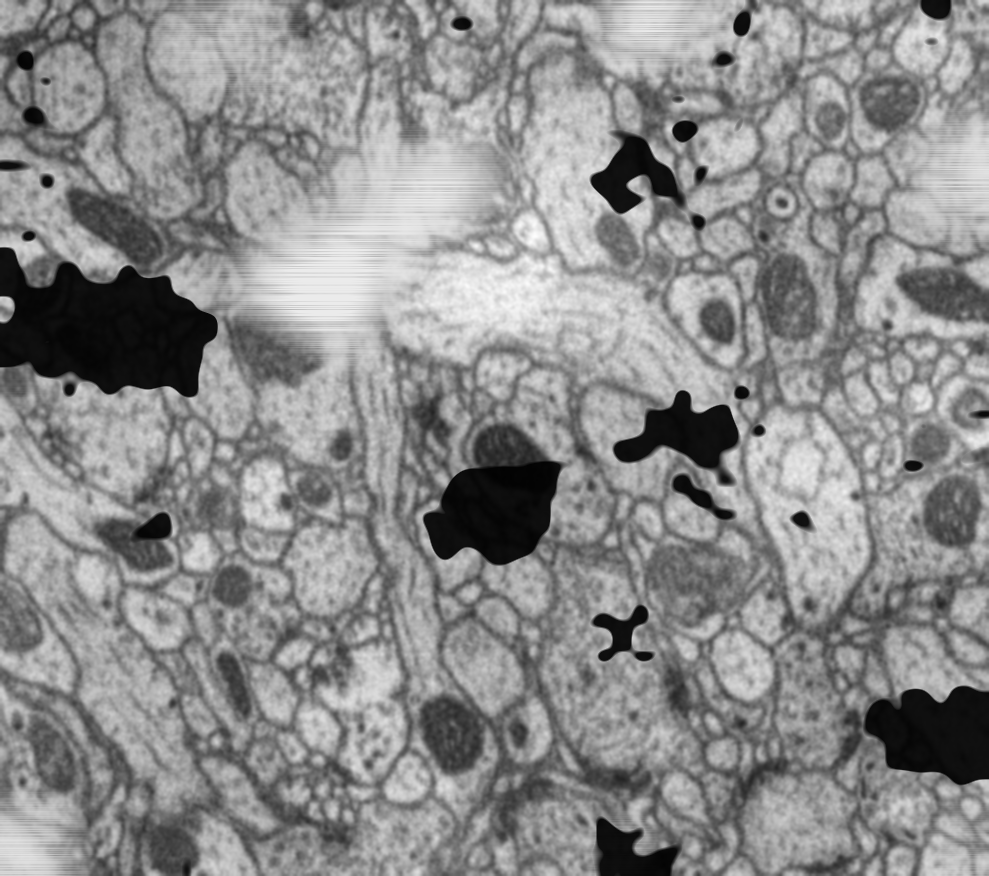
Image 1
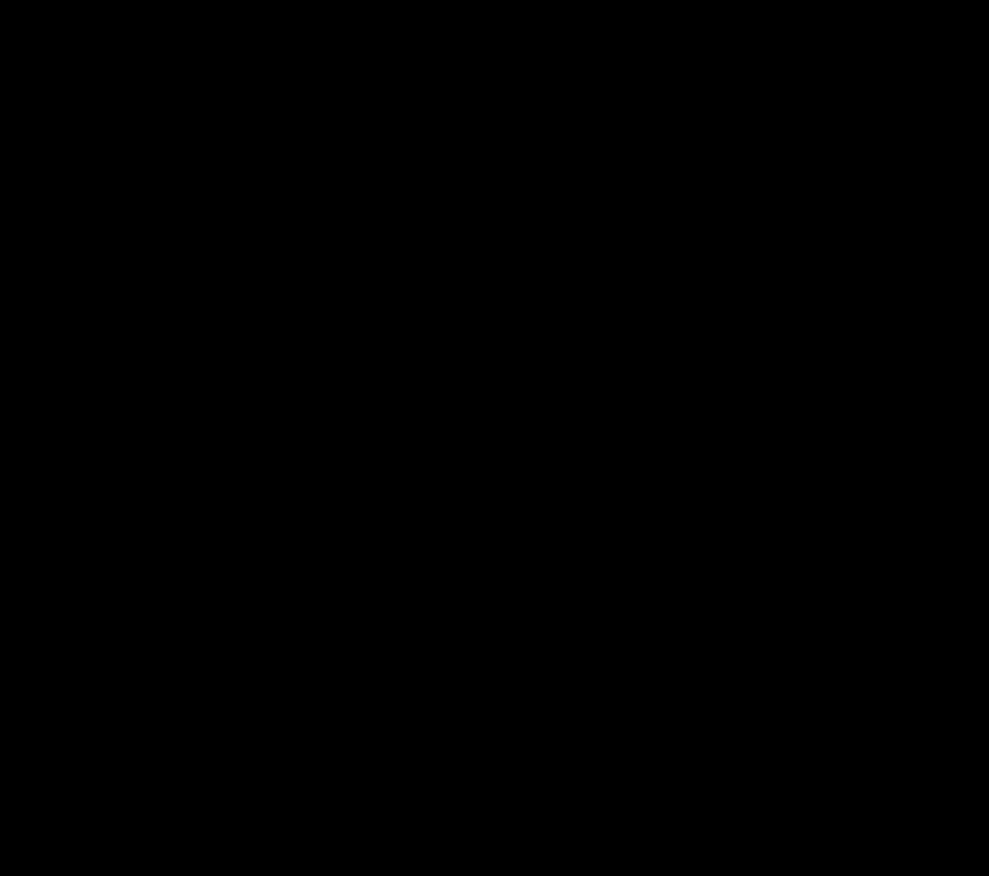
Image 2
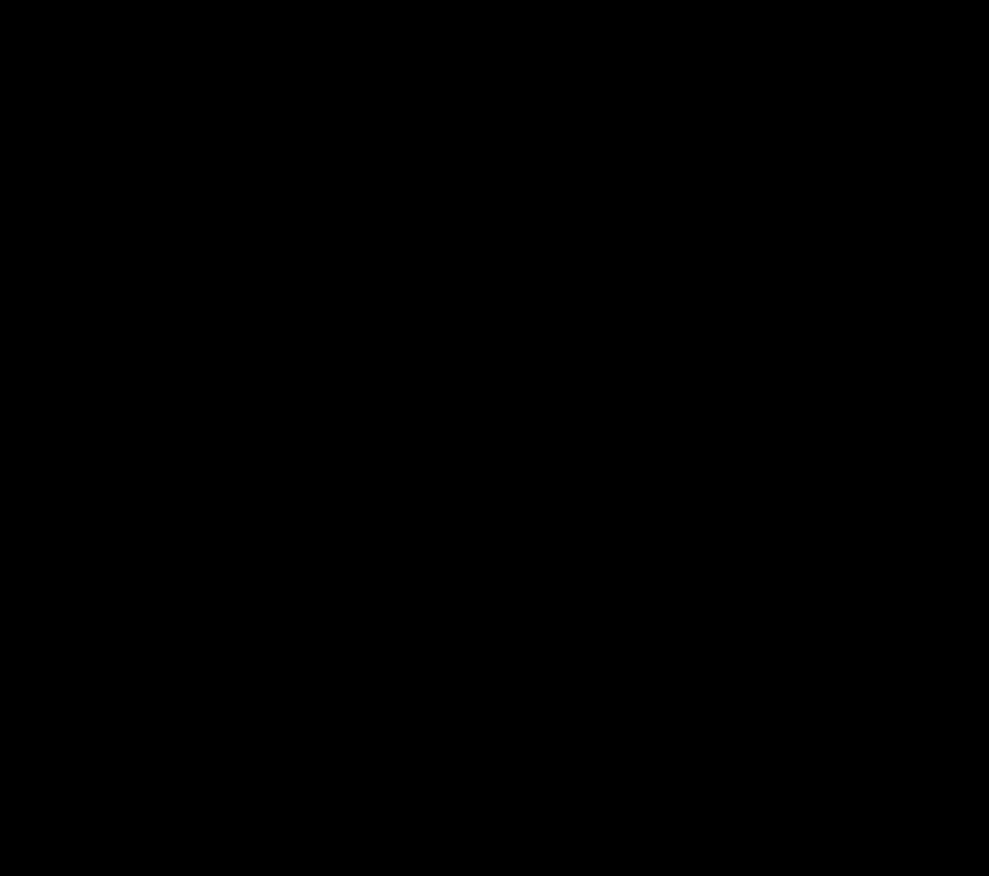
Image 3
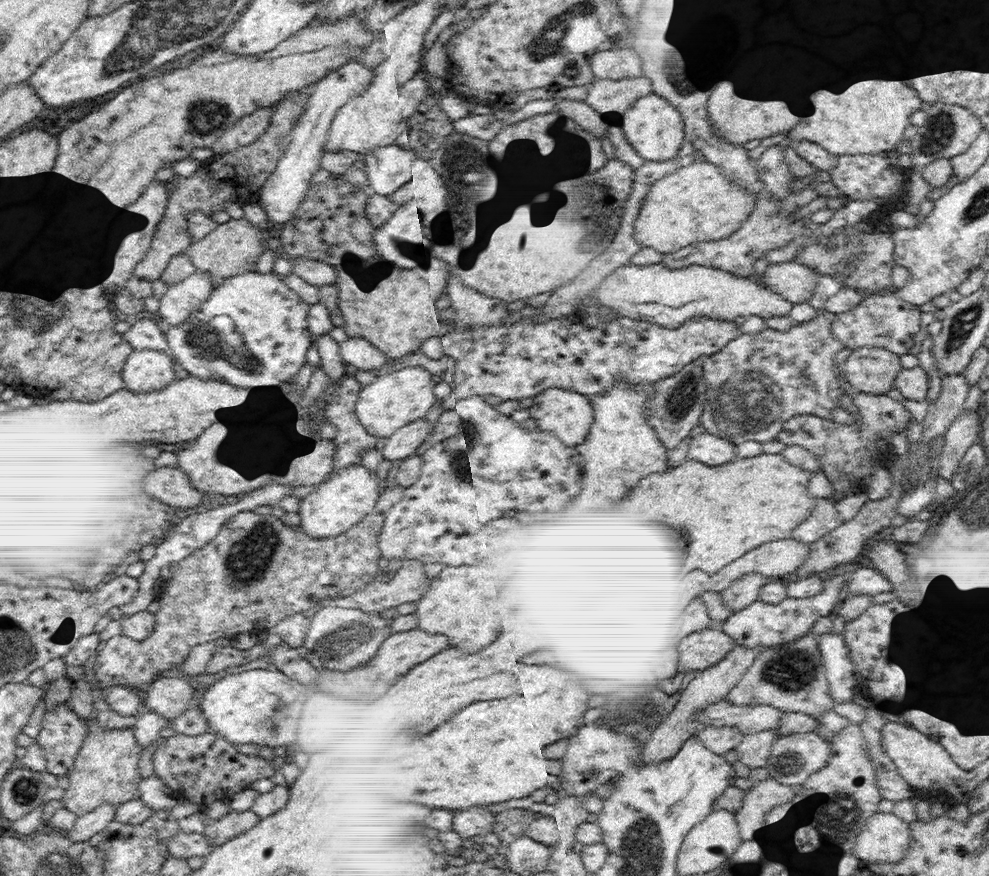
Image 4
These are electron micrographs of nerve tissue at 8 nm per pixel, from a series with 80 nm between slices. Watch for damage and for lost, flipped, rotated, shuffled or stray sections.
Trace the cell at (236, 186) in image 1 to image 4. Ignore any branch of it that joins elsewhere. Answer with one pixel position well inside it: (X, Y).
(698, 203)

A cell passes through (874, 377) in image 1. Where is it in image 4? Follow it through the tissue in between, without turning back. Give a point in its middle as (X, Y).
(525, 855)

